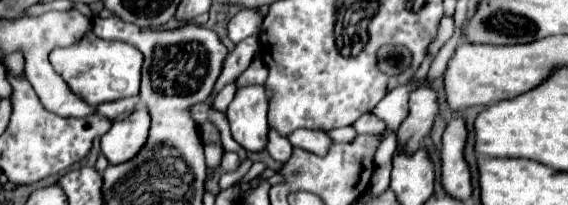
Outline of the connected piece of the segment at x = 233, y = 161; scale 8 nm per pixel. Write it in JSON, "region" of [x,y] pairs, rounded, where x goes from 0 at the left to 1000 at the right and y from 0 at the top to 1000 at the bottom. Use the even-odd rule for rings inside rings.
{"region":[[[396,737],[389,771],[389,824],[394,839],[412,839],[421,815],[421,761],[414,741]]]}

